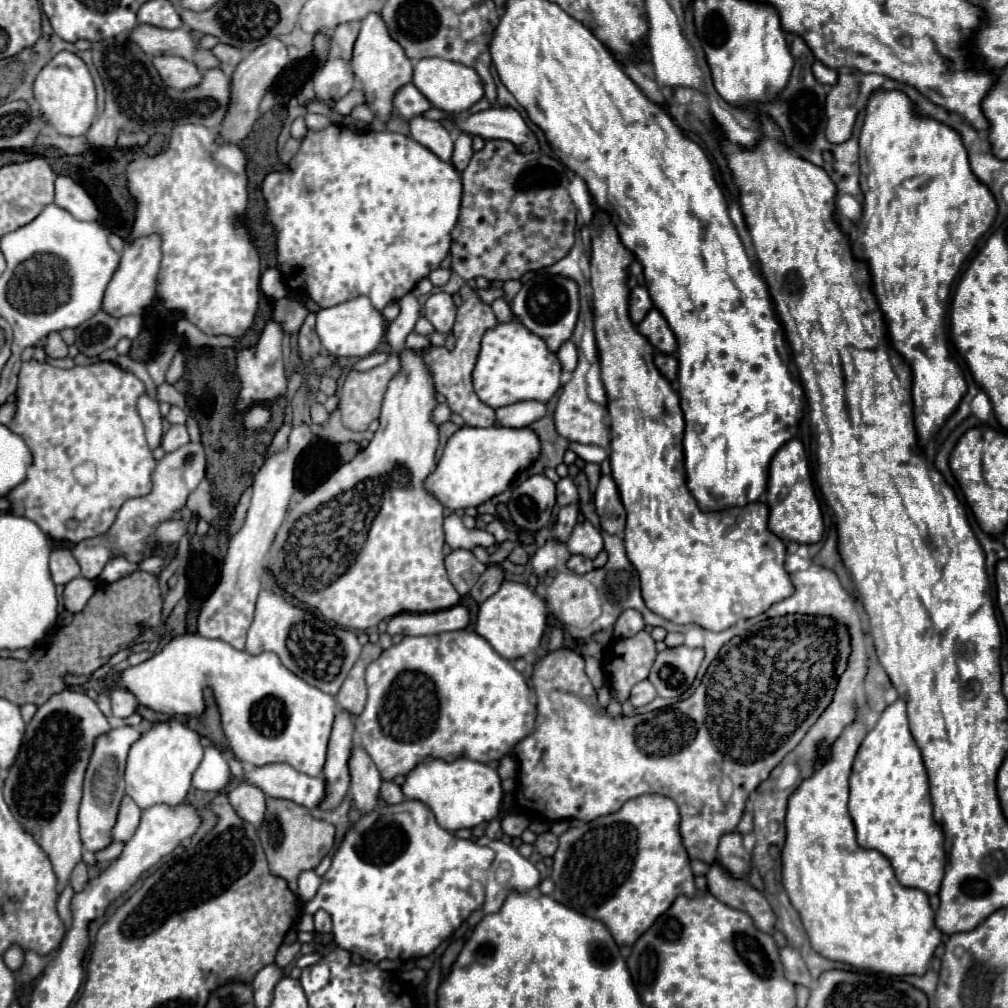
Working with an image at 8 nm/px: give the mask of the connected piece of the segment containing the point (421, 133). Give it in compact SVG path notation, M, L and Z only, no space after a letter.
M418 115L416 119L410 119L410 135L414 141L418 141L422 147L430 149L442 161L452 159L454 141L452 141L450 133L438 121L424 119Z

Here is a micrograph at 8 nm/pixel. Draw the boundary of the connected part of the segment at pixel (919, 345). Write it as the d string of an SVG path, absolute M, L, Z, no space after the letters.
M876 91L870 95L860 135L860 155L866 155L868 169L860 175L864 213L858 221L858 239L852 245L852 253L858 261L868 265L872 291L888 323L890 343L904 355L908 367L912 367L914 423L920 447L924 447L966 395L962 371L948 351L944 333L946 305L950 283L970 257L976 241L992 225L998 207L988 187L974 177L960 135L934 119L918 117L912 109L912 101L902 91Z

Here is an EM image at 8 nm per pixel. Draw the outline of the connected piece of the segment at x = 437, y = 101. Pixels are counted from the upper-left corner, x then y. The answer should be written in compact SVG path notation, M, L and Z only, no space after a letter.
M428 57L428 59L420 59L414 67L414 81L412 81L420 93L436 107L442 109L446 113L462 113L468 111L476 101L480 101L484 97L484 85L482 79L478 77L478 73L472 67L466 67L462 63L454 63L454 61L446 61L440 57Z

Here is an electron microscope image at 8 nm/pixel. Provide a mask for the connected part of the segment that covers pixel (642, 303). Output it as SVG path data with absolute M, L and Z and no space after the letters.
M646 287L630 289L630 319L632 319L632 323L638 325L650 309L652 309L652 301L650 301Z

